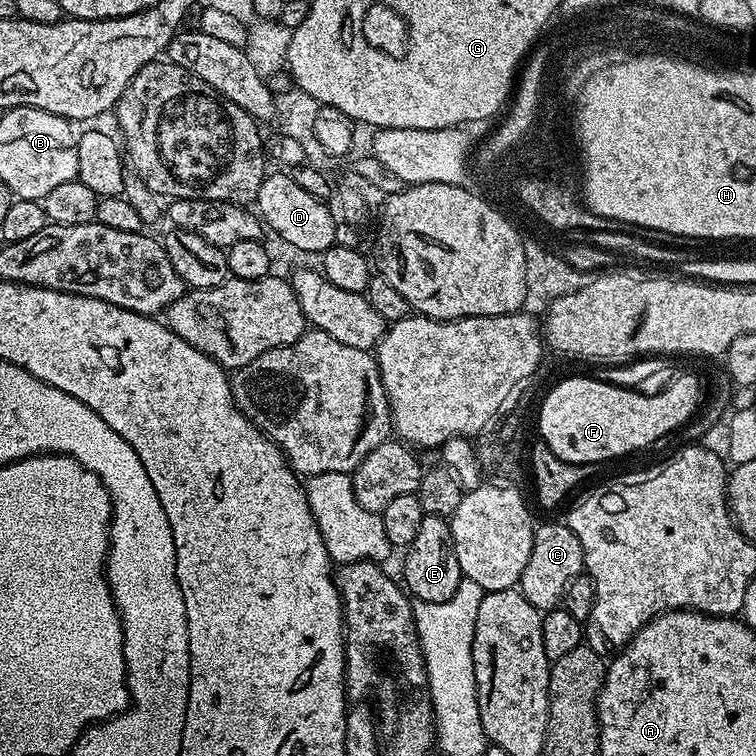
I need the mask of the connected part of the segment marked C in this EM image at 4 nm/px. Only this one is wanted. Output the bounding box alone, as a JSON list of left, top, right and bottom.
[518,523,584,610]

